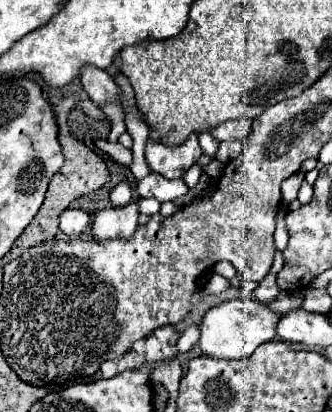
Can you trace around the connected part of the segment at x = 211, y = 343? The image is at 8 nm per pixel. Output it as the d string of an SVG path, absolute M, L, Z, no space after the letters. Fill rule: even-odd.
M253 299L223 301L203 315L199 339L201 355L213 359L247 359L261 343L277 337L275 335L277 319L279 313L273 313L265 303L257 303Z

